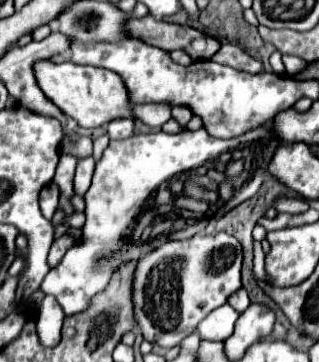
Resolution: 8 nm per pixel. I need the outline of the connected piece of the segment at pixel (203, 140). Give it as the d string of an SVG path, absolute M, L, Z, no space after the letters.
M264 123L262 127L250 129L242 135L220 139L212 137L206 127L200 127L196 131L182 131L178 135L168 135L164 131L150 133L150 135L134 135L126 141L112 141L106 149L106 155L100 157L94 169L92 185L84 195L84 227L82 227L82 239L74 243L62 257L62 261L48 271L48 275L42 281L42 291L46 295L54 295L64 313L76 315L86 311L90 307L90 299L102 289L108 287L112 273L118 265L126 261L138 261L146 251L152 251L158 243L130 243L130 235L134 229L134 221L142 211L142 205L146 199L164 183L168 183L172 177L198 169L210 159L218 159L226 151L242 149L244 151L244 171L248 171L248 179L242 185L244 189L244 201L252 197L256 191L260 191L264 177L268 175L268 165L274 155L274 151L282 145L278 141L278 135L274 135L274 129L270 123Z

